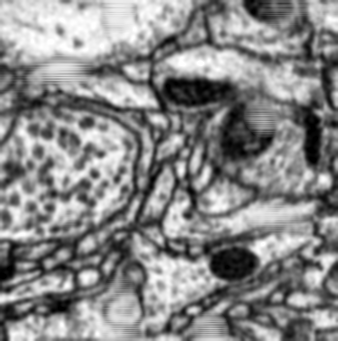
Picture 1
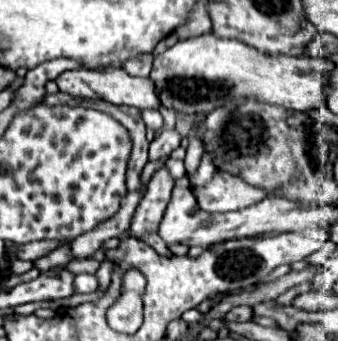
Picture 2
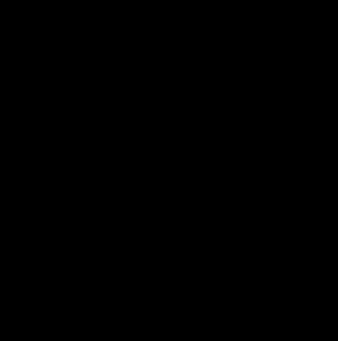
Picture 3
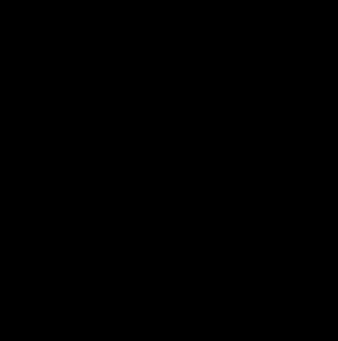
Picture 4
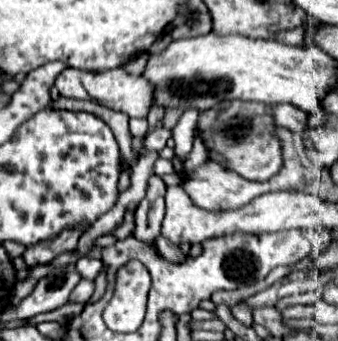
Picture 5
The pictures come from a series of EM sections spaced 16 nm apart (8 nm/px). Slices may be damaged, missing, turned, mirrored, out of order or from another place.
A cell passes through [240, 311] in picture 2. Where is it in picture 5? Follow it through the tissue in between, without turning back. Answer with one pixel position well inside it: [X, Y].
[242, 312]

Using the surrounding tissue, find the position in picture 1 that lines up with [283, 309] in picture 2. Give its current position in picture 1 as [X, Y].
[276, 307]

